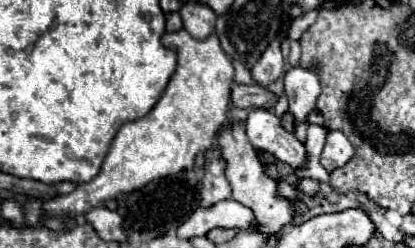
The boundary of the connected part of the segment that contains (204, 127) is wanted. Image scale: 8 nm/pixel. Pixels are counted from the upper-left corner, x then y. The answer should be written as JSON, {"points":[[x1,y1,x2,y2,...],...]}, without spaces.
{"points":[[179,29,173,33,165,33,161,37,161,43,177,53,177,69,169,79,161,99,143,119,129,121,119,129,103,161,101,173,93,181,81,183,73,193,49,199,45,203,25,203,23,213,27,225,41,225,41,217,45,213,69,213,73,217,81,215,87,209,99,207,103,201,113,199,121,193,135,191,153,179,191,169,195,155,213,147,217,135,227,123,231,107,231,83,235,75,231,57,221,49,215,33,199,41,191,37,185,29]]}

